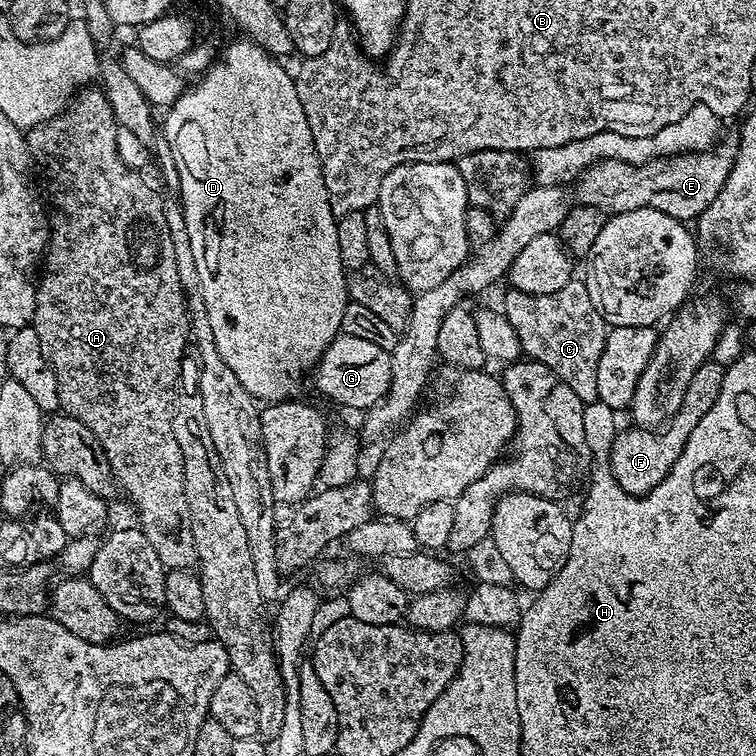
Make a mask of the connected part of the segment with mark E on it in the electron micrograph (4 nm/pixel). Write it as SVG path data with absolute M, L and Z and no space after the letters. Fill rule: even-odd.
M725 135L715 146L706 152L684 152L680 155L651 160L647 164L627 164L624 161L602 160L592 164L579 179L575 181L574 200L576 204L598 206L606 214L629 212L639 208L662 210L662 214L670 214L670 218L681 222L699 221L700 215L707 210L710 202L722 194L722 186L726 186L726 178L730 178L730 170L736 161L740 149L739 135Z

